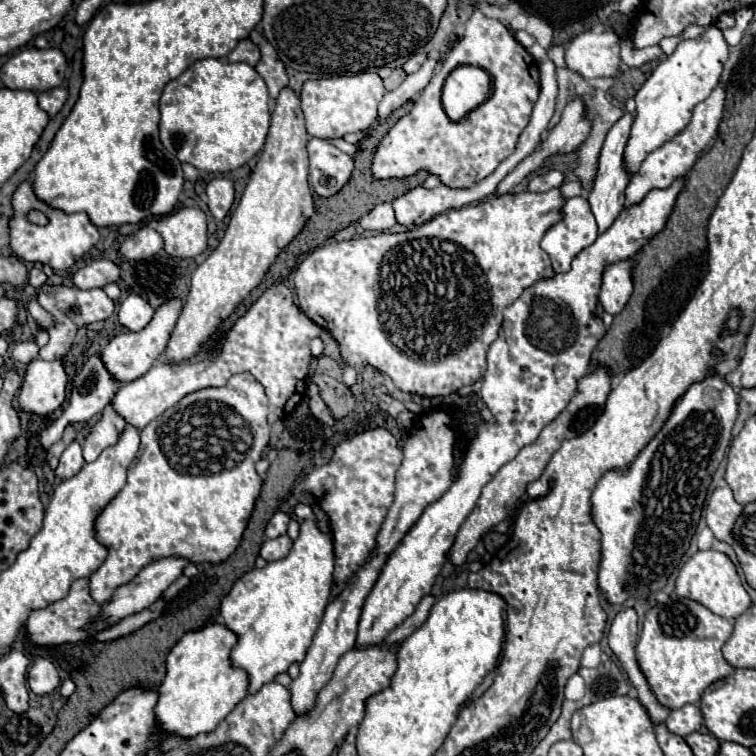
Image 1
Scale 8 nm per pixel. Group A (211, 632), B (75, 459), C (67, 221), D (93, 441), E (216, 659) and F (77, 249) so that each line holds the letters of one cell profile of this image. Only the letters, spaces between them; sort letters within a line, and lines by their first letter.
A E
B
C F
D

